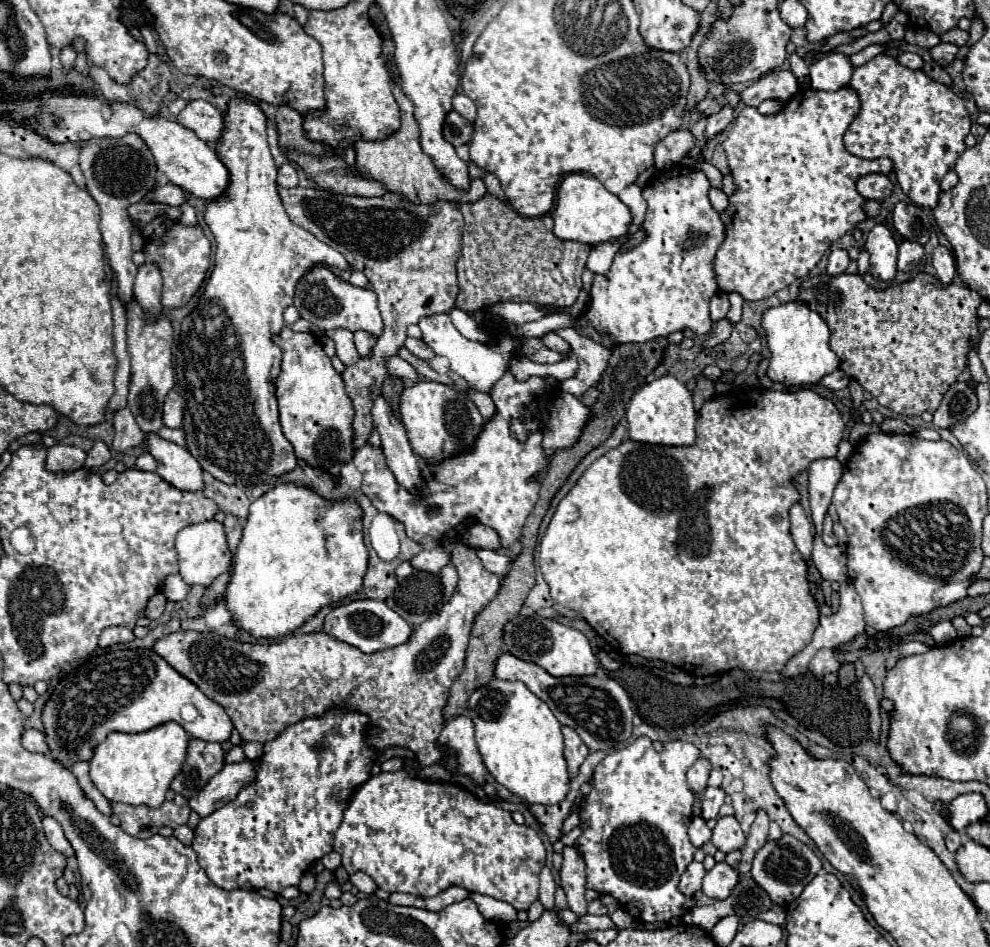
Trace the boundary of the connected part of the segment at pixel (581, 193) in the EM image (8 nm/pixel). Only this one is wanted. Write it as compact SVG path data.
M567 174L557 190L557 204L553 210L555 228L553 234L561 240L575 240L581 244L595 246L599 242L613 242L629 234L633 222L631 210L611 194L597 178L589 174Z

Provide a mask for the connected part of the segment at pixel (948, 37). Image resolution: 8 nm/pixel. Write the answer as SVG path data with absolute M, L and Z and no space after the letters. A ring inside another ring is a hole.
M953 28L949 32L943 32L939 38L941 38L941 42L953 42L957 46L963 46L967 42L967 38L969 38L969 33L963 32L961 28Z

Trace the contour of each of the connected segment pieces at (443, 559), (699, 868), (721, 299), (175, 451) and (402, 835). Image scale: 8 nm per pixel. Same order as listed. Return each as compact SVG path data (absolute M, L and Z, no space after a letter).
M433 548L433 550L421 550L417 556L413 556L413 560L409 560L409 564L415 570L423 570L423 572L439 572L441 566L445 566L449 562L449 552L445 552L443 548Z
M691 862L689 868L683 872L681 880L679 880L679 892L683 892L685 896L693 896L697 890L701 890L701 882L705 876L705 868L701 862Z
M717 292L717 294L711 298L711 320L717 322L717 320L721 320L727 312L729 312L729 298L727 298L725 292Z
M157 434L147 436L147 450L153 454L161 472L157 472L165 482L187 492L199 492L203 484L203 470L197 460L187 452L187 448L173 442L161 440Z
M397 770L397 772L381 772L377 776L371 776L365 784L357 786L353 790L353 796L349 796L349 804L343 812L343 826L339 826L339 830L335 832L335 842L333 842L333 850L341 854L343 858L343 868L347 870L347 874L353 872L365 872L369 874L375 884L387 892L407 892L407 894L415 894L415 896L435 896L441 890L449 888L449 886L461 886L467 892L477 892L477 894L485 894L491 896L495 900L503 900L507 904L511 904L515 910L527 910L539 896L539 872L545 866L545 846L541 842L541 836L525 826L525 824L515 824L511 814L493 806L493 804L485 804L481 800L477 800L471 792L467 792L465 788L459 788L455 784L443 784L443 782L427 782L427 780L419 780L419 778L411 778L405 770Z

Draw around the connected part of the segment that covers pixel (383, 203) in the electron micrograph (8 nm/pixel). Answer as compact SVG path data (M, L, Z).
M277 186L277 192L291 222L339 250L355 270L367 276L379 296L385 330L371 354L359 358L357 364L347 366L343 372L347 394L357 412L353 420L355 448L361 448L373 428L373 400L381 394L383 380L387 378L385 362L403 348L407 326L417 324L423 316L449 312L455 306L459 294L455 264L463 246L463 214L453 202L437 202L433 206L411 204L399 194L359 198L301 186L291 190Z

